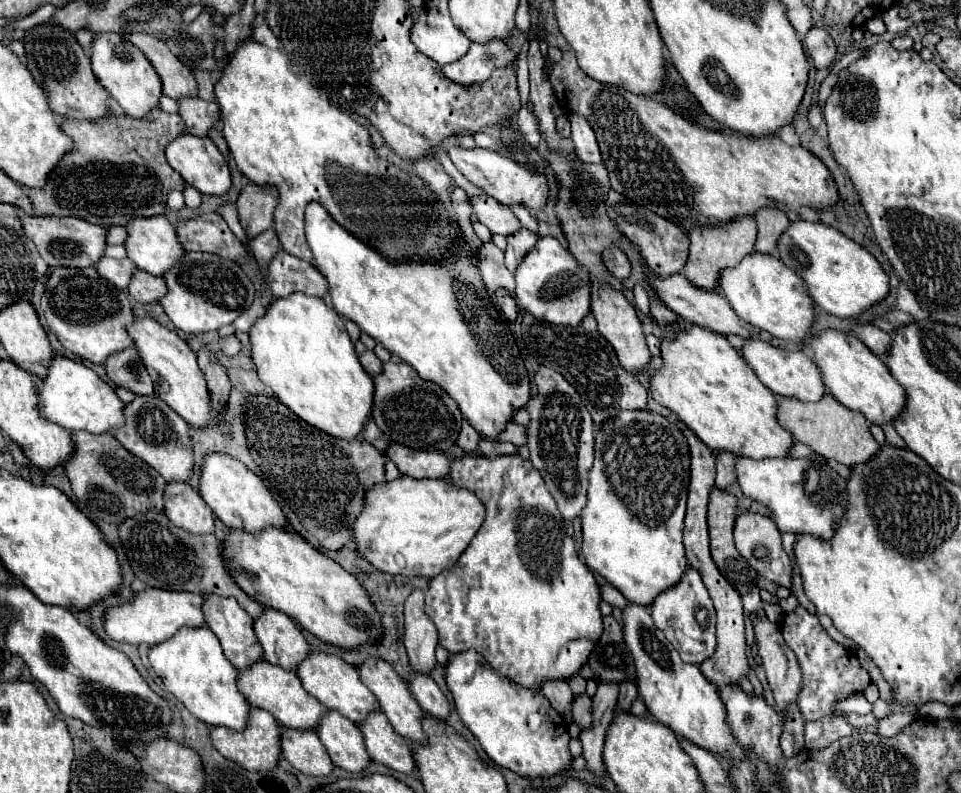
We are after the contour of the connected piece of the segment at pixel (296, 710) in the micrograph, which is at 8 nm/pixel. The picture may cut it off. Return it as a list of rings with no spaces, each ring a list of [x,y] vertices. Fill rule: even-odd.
[[[256,661],[246,669],[238,671],[236,679],[238,691],[246,697],[246,701],[254,707],[262,707],[268,713],[274,715],[274,719],[280,725],[294,727],[294,729],[314,729],[318,725],[318,719],[322,713],[326,713],[326,707],[316,701],[310,693],[302,689],[302,683],[294,671],[282,669],[278,665],[272,665],[268,661]]]

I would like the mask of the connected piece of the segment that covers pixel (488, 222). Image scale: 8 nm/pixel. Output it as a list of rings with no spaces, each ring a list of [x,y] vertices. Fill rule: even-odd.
[[[476,195],[476,197],[468,197],[468,203],[470,203],[476,219],[484,227],[488,227],[490,233],[510,235],[520,229],[520,221],[516,219],[516,215],[506,205],[494,201],[492,197]]]

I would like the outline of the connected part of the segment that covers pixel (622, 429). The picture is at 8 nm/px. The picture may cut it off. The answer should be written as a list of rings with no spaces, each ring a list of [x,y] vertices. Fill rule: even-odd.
[[[648,409],[620,411],[596,431],[594,465],[588,473],[588,483],[588,503],[580,515],[582,555],[586,565],[620,589],[628,601],[650,605],[660,591],[676,585],[688,567],[682,531],[690,485],[690,451],[684,433],[676,421],[670,421],[660,413]]]

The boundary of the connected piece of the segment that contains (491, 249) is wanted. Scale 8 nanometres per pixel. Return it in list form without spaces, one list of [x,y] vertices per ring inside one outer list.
[[[492,241],[482,243],[480,253],[478,253],[478,269],[482,273],[482,279],[486,281],[488,291],[506,287],[512,293],[514,275],[504,267],[504,253]]]

